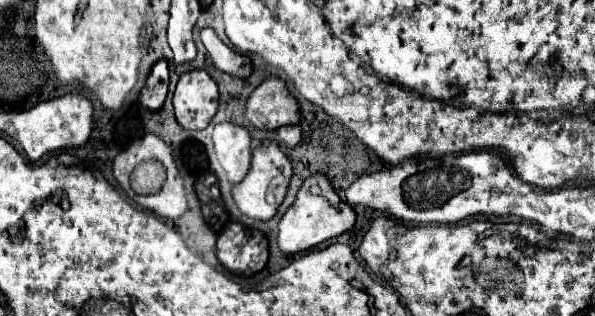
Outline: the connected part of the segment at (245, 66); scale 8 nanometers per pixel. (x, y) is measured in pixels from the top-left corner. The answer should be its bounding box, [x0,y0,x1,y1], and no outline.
[200,28,252,78]

